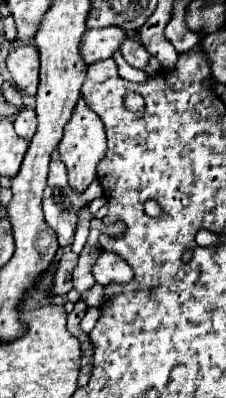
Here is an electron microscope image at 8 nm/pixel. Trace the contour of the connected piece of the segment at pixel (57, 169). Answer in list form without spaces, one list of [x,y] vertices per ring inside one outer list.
[[[62,161],[50,163],[48,187],[44,191],[44,217],[46,223],[56,231],[60,247],[72,245],[74,241],[78,209],[82,209],[82,205],[100,195],[102,195],[102,185],[98,183],[98,179],[86,191],[74,193],[74,189],[70,189],[68,183],[66,165],[62,165]]]

